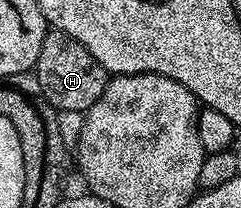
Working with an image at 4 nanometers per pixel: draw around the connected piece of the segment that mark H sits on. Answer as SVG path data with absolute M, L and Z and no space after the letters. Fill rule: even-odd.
M50 31L42 39L42 51L38 51L34 76L45 99L53 105L49 105L53 110L79 114L83 114L100 98L110 80L98 59L94 59L82 43L59 31Z

